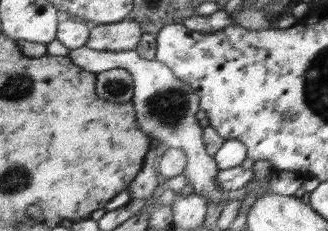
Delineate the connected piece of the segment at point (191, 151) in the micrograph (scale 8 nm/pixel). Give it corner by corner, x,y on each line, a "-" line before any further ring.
85,45
69,49
69,58
75,66
91,73
100,73
109,69
125,69
132,76
134,82
134,96
132,98
137,127
143,129
151,138
155,138
167,144
169,147
181,149
187,156
184,175
191,184
189,191
204,196
210,210
217,211
224,206
223,189
219,187
217,174
219,168
214,157
207,154
205,142
203,142
203,128
198,123
195,115
200,110
199,96
195,90
185,84
183,80
175,78
167,64
157,59
145,60
135,50
102,51
87,48

